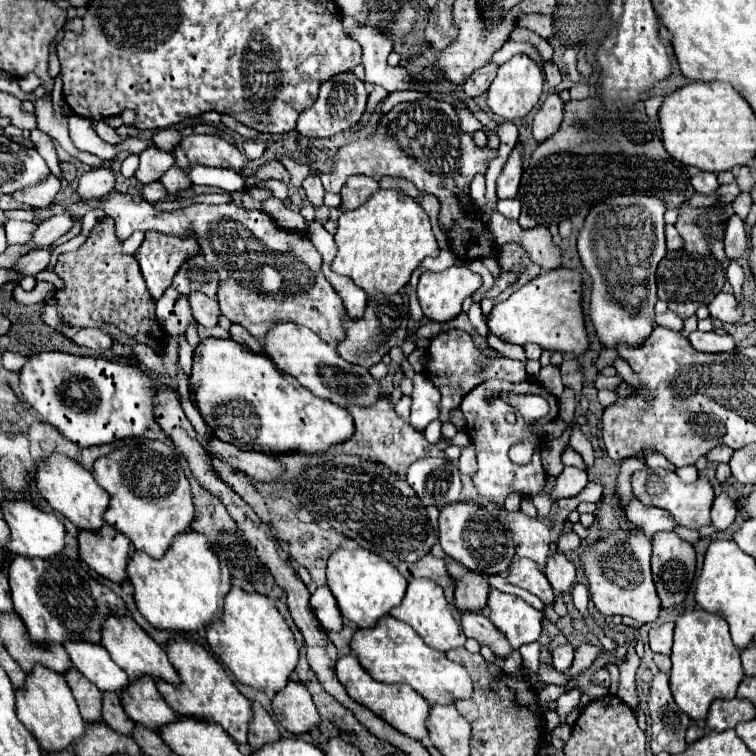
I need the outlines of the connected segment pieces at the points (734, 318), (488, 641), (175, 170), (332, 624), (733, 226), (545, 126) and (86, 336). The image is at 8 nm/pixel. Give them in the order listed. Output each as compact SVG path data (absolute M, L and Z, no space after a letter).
M719 293L711 303L709 303L711 317L723 321L723 323L739 323L745 315L743 305L729 293Z
M463 613L461 615L463 633L477 639L481 645L487 645L497 659L507 659L511 655L511 645L507 637L481 613Z
M173 165L163 177L161 177L161 183L163 187L167 189L169 197L175 197L179 193L179 189L189 189L191 187L191 181L187 177L185 171L181 171L177 165Z
M317 587L317 591L311 595L311 607L325 631L341 631L343 617L329 587Z
M733 215L727 223L723 243L725 243L725 253L727 253L729 259L737 259L737 257L745 255L747 235L745 235L745 229L743 229L743 221L737 215Z
M549 95L533 119L533 137L541 143L557 131L563 119L563 101L559 95Z
M79 329L71 337L71 341L75 345L81 345L81 347L87 347L87 349L93 349L93 351L101 351L101 353L109 351L109 347L113 343L113 339L101 329Z

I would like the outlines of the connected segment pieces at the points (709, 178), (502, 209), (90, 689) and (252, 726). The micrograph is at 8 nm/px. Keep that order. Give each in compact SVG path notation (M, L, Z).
M703 171L695 173L695 191L713 193L717 187L719 187L719 183L717 183L717 177L713 173L703 173Z
M501 199L497 203L497 211L501 215L505 215L507 219L517 219L519 211L521 211L521 203L519 203L519 199Z
M71 667L65 673L65 679L73 691L73 697L77 699L81 717L87 723L99 721L101 719L101 691L97 691L97 687L93 687L93 683L89 683L89 679L85 679L75 667Z
M253 701L251 707L253 707L253 719L249 723L249 743L247 743L249 749L259 749L269 741L277 741L279 731L271 715L257 701Z

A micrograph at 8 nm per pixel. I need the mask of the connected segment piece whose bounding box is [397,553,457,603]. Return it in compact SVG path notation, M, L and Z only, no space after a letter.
M425 555L423 559L419 559L417 563L399 563L399 573L405 577L405 579L415 579L415 577L425 577L425 579L433 579L443 591L445 591L445 597L449 603L453 603L453 593L455 593L455 587L457 583L453 583L453 577L449 575L447 567L445 567L445 561L435 557L435 555Z

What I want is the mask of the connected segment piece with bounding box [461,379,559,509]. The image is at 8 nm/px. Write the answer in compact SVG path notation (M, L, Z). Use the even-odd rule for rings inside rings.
M485 381L481 385L477 385L473 391L469 391L461 403L461 411L465 413L465 431L467 435L471 437L471 441L475 443L475 451L477 451L477 463L479 463L479 471L477 475L473 477L473 485L477 487L479 495L475 501L495 509L497 505L503 505L505 497L515 491L515 493L521 493L521 495L535 495L547 481L547 475L541 467L541 459L539 459L539 453L535 453L533 461L525 467L519 467L515 463L509 461L507 457L507 451L511 445L515 445L517 441L507 441L507 433L503 435L501 431L495 431L493 429L493 423L491 419L487 419L487 413L485 413L485 407L487 407L487 393L499 393L503 389L503 385L509 385L509 391L515 391L515 393L537 393L537 395L543 395L549 403L551 403L551 413L547 417L541 419L541 423L547 423L547 421L553 421L557 419L557 413L559 413L559 403L557 403L557 397L549 395L539 383L535 381L521 381L521 383L501 383L501 381Z

